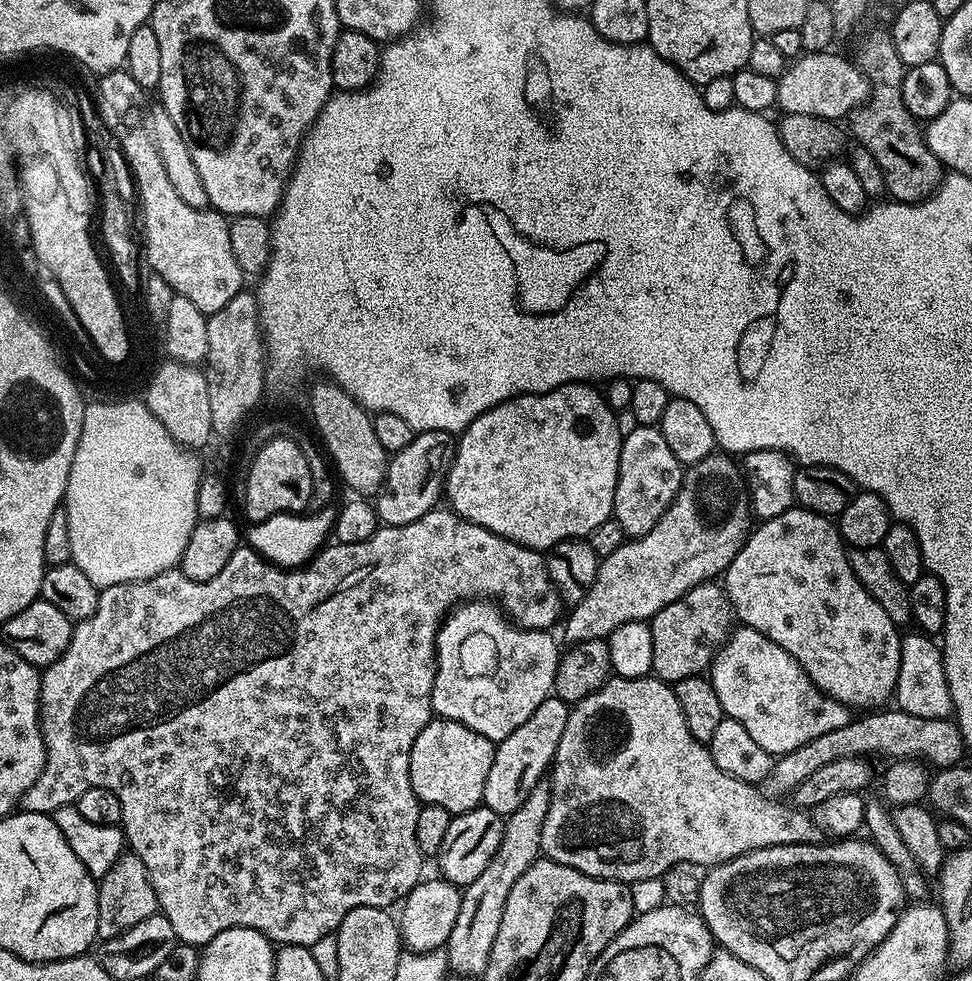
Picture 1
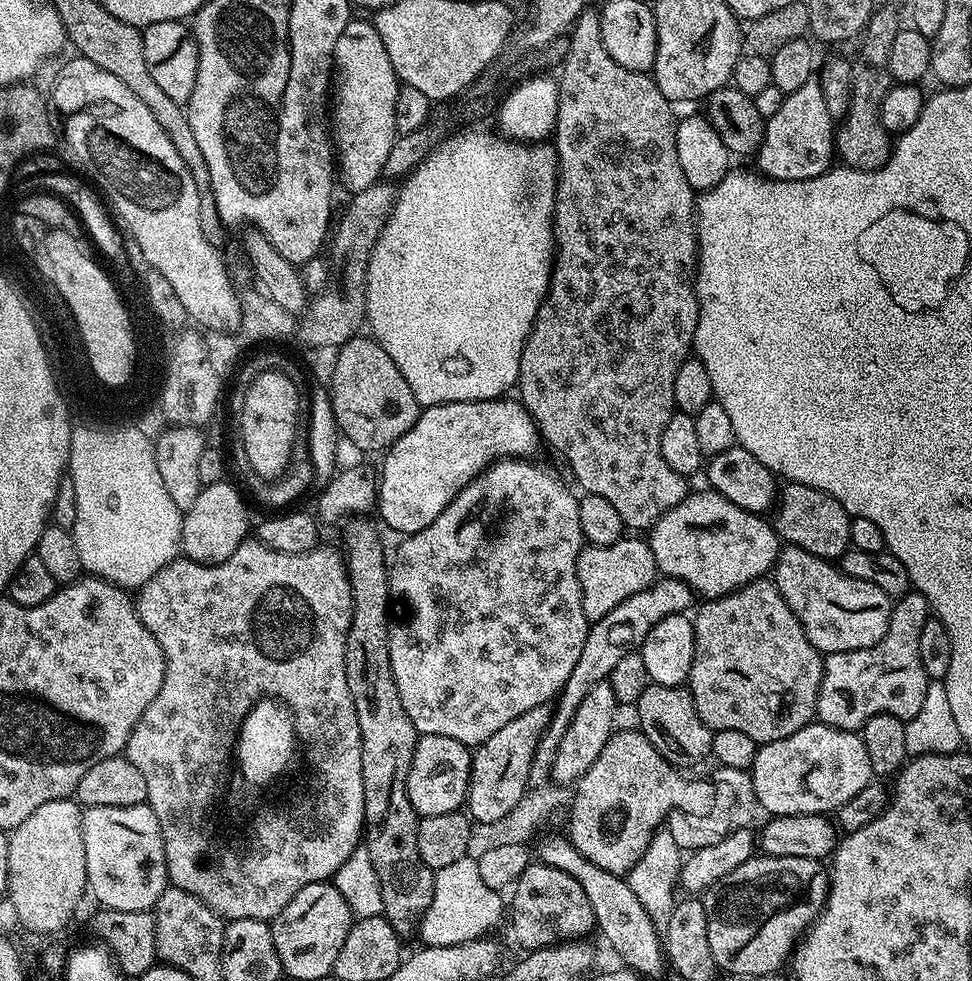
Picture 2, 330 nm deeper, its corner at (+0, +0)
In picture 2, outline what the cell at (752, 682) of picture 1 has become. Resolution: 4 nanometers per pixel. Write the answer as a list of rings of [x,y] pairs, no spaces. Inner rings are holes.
[[[909,590],[892,605],[886,634],[874,646],[853,652],[829,652],[824,656],[824,677],[816,703],[815,719],[847,732],[860,730],[875,715],[897,716],[902,721],[914,719],[925,701],[929,683],[926,670],[922,670],[922,657],[918,654],[918,641],[922,626],[930,619],[930,605],[921,592]]]

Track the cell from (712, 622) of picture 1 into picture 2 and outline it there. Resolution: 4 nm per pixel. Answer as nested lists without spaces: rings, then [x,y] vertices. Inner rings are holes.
[[[775,579],[751,580],[747,586],[736,592],[719,596],[716,600],[705,599],[701,604],[704,605],[700,609],[698,609],[699,607],[695,609],[695,612],[697,611],[696,616],[694,615],[692,620],[694,626],[694,662],[690,666],[690,674],[686,681],[686,686],[692,691],[692,697],[698,706],[698,718],[702,718],[702,722],[706,722],[706,726],[712,729],[713,733],[722,730],[739,730],[742,734],[746,734],[746,738],[753,740],[757,746],[786,738],[813,723],[818,694],[824,677],[824,656],[810,642],[810,638],[806,636],[806,630],[802,630],[802,622],[798,622],[794,610],[790,608],[786,598],[778,590]]]

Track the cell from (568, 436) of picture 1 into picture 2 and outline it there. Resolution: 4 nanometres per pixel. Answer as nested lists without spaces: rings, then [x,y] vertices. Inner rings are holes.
[[[519,399],[471,400],[470,402],[450,402],[424,408],[420,416],[383,453],[384,465],[378,468],[378,513],[399,534],[420,532],[454,499],[478,473],[489,464],[501,458],[532,458],[542,448],[540,431],[532,421],[532,415],[524,409]]]

